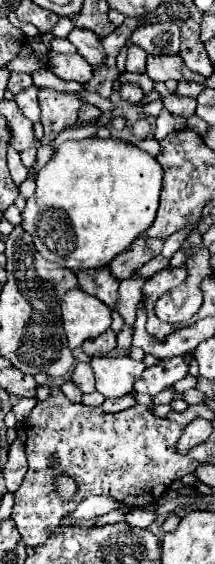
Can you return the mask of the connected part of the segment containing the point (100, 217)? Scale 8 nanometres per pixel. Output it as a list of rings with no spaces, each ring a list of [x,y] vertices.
[[[123,140],[63,142],[39,170],[37,192],[27,200],[21,226],[33,236],[33,246],[43,258],[73,272],[105,268],[153,224],[161,178],[163,170],[157,160]]]

